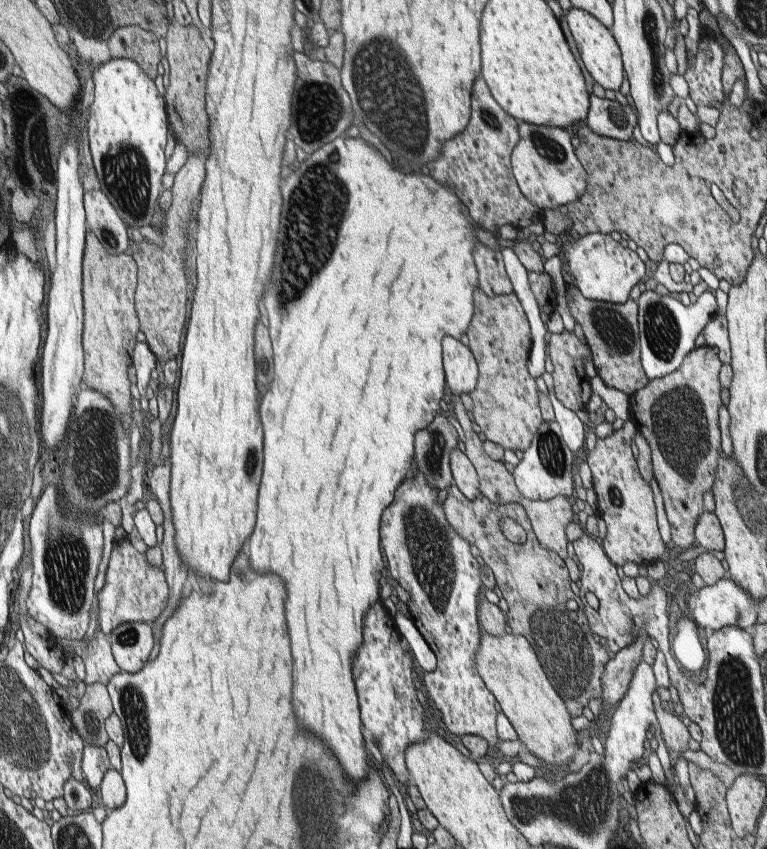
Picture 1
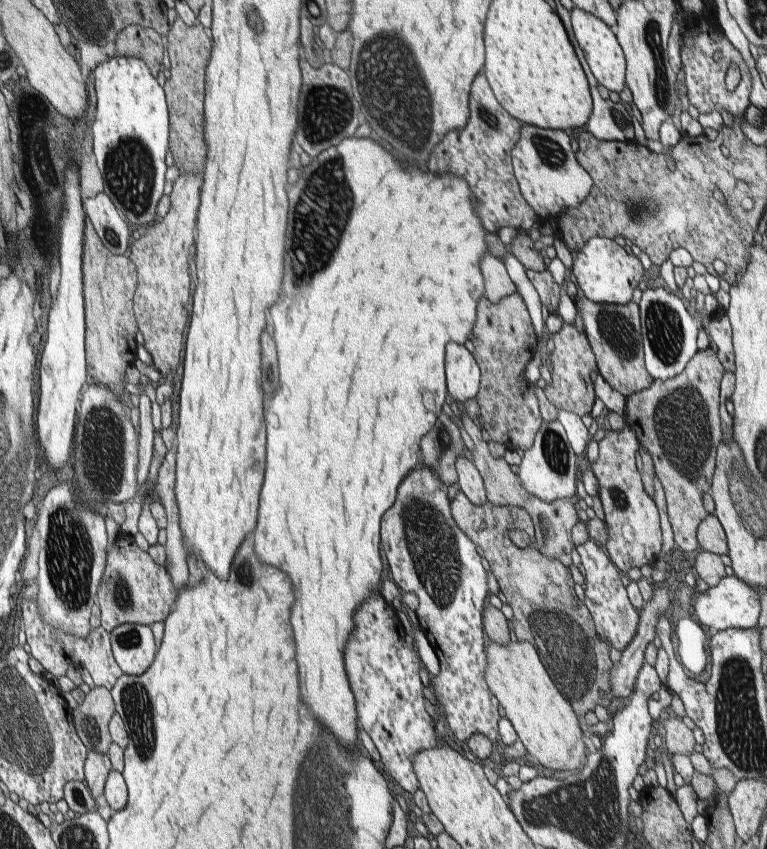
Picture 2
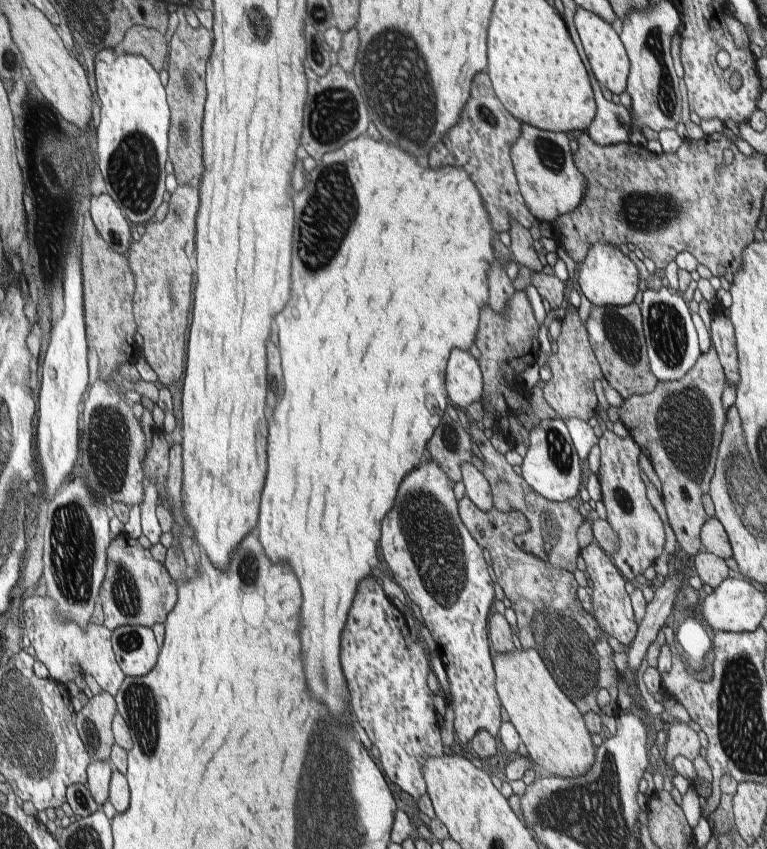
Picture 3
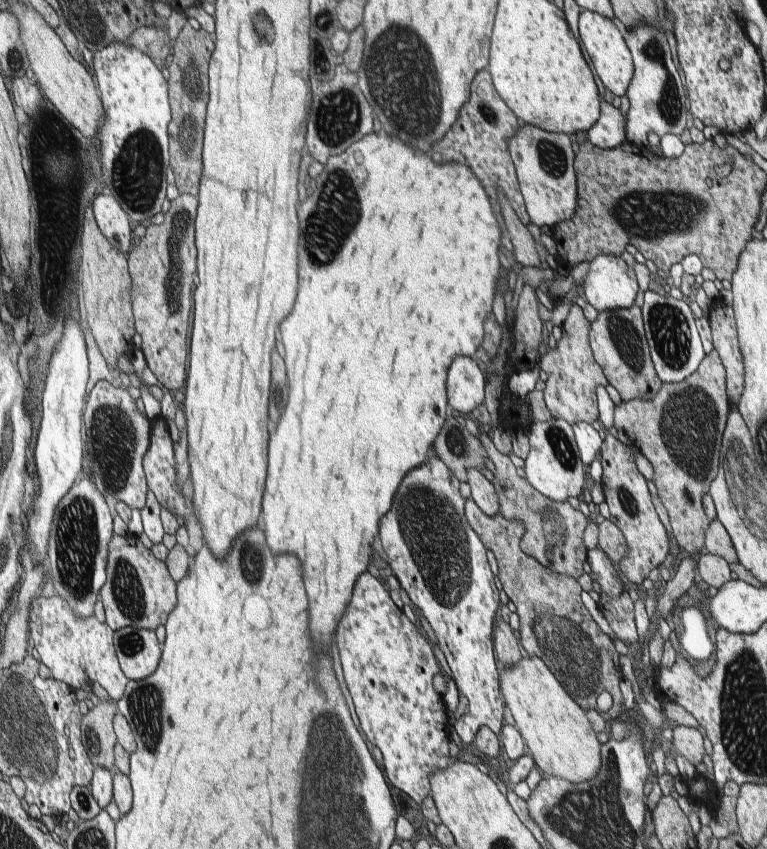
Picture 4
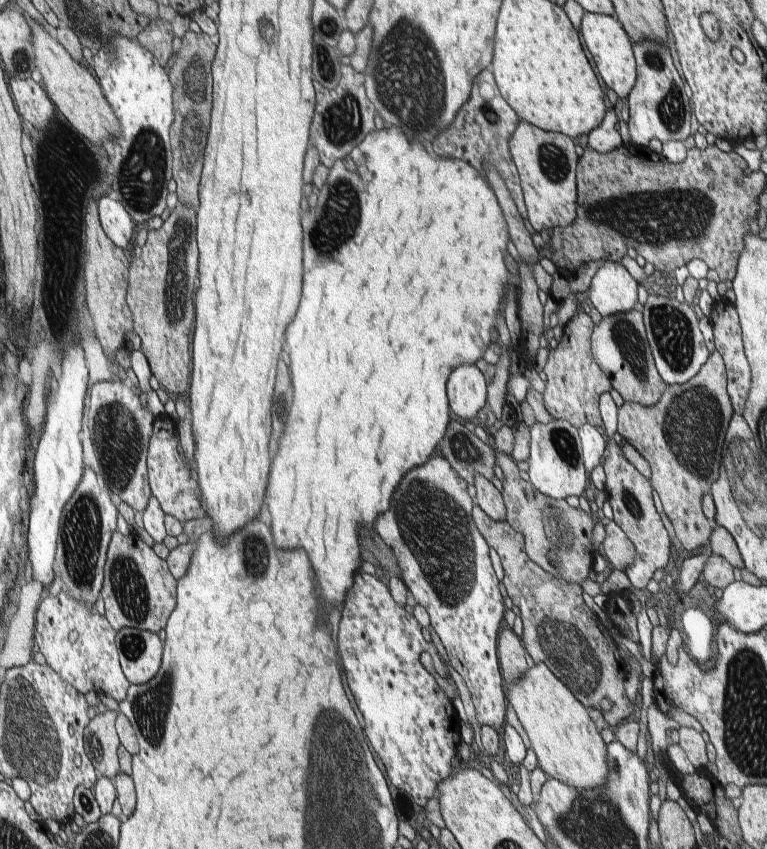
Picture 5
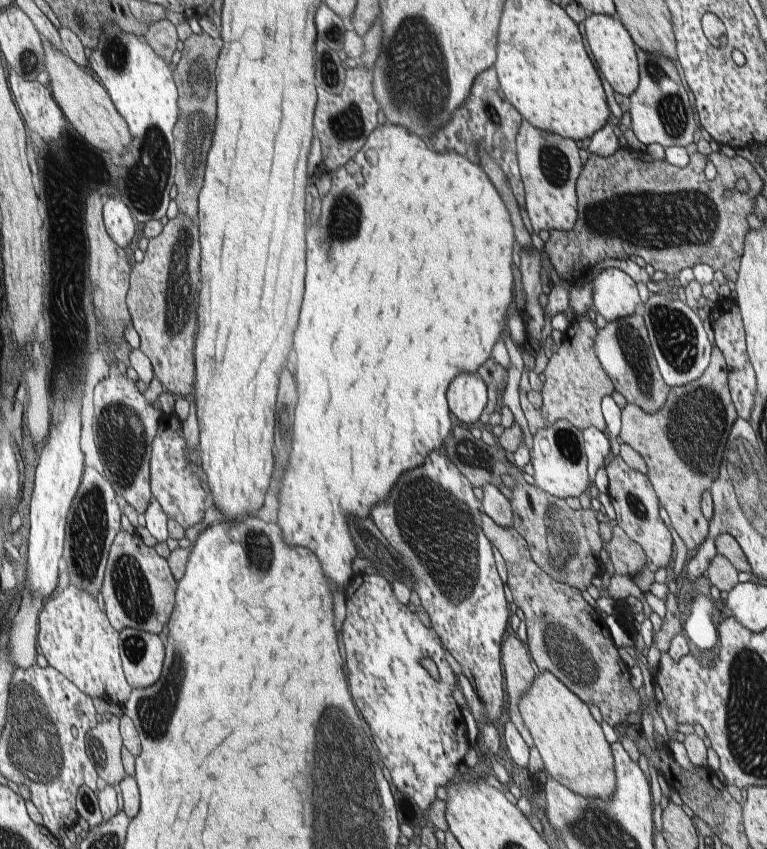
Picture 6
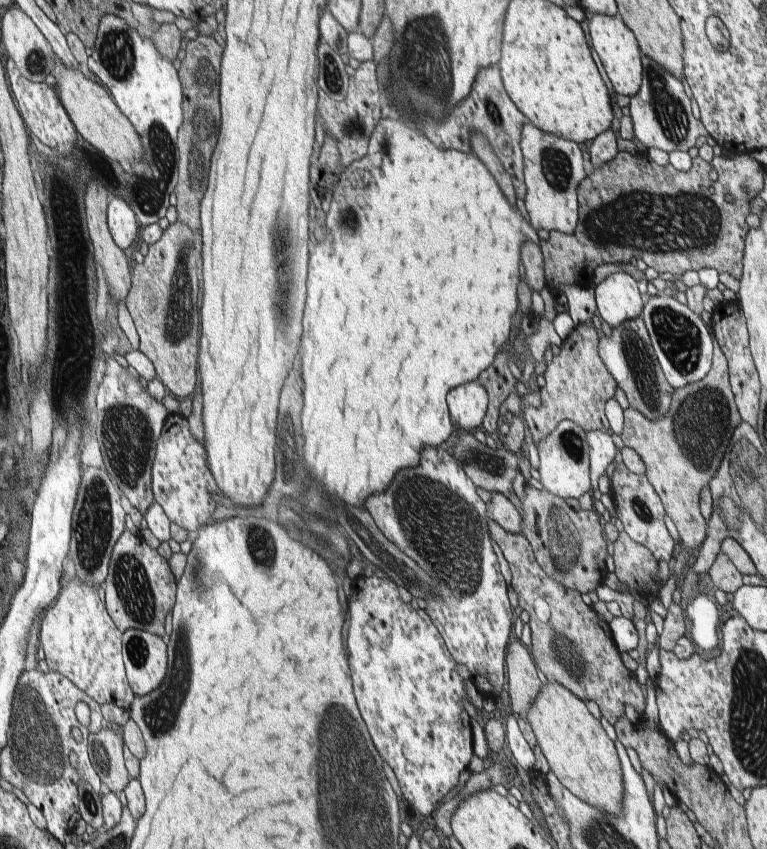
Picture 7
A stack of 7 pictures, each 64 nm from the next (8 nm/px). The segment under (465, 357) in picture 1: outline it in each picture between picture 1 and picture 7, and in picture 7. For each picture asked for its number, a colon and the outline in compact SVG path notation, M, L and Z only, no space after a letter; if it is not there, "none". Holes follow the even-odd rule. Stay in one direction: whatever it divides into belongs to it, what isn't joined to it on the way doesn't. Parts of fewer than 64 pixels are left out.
2: M447 344L447 392L449 398L461 406L467 398L477 398L481 370L477 356L469 354L461 344Z
3: M451 350L447 362L447 396L451 408L461 414L473 400L483 396L483 374L479 362L465 350Z
4: M457 356L451 362L447 374L447 402L453 408L455 416L463 416L475 406L483 404L485 384L487 378L473 358Z
5: M459 364L447 382L447 400L451 402L453 418L469 420L483 408L485 402L485 376L475 364Z
6: M475 372L475 374L457 374L451 384L449 384L449 390L447 390L447 404L451 406L451 414L455 414L457 418L457 424L465 424L467 428L469 426L477 426L485 406L487 406L487 386L485 382L481 380L481 376Z
7: M477 380L465 382L463 386L455 386L447 394L447 406L451 408L451 418L453 422L457 422L457 430L463 432L473 434L477 428L481 428L487 404L489 404L487 390Z

